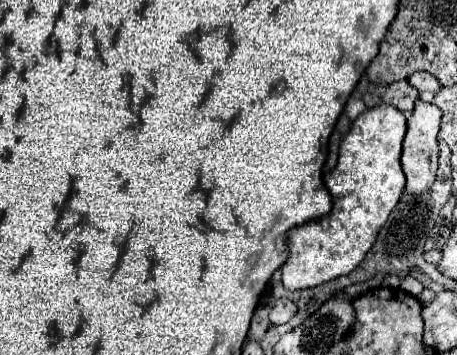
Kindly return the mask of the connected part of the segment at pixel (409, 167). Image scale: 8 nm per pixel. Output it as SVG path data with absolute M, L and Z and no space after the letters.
M423 101L415 103L413 115L407 121L407 135L403 139L403 155L401 155L403 173L407 177L405 193L409 193L409 195L421 195L421 193L429 191L433 181L437 179L437 159L439 159L437 133L439 133L439 123L441 123L439 107L423 103Z

